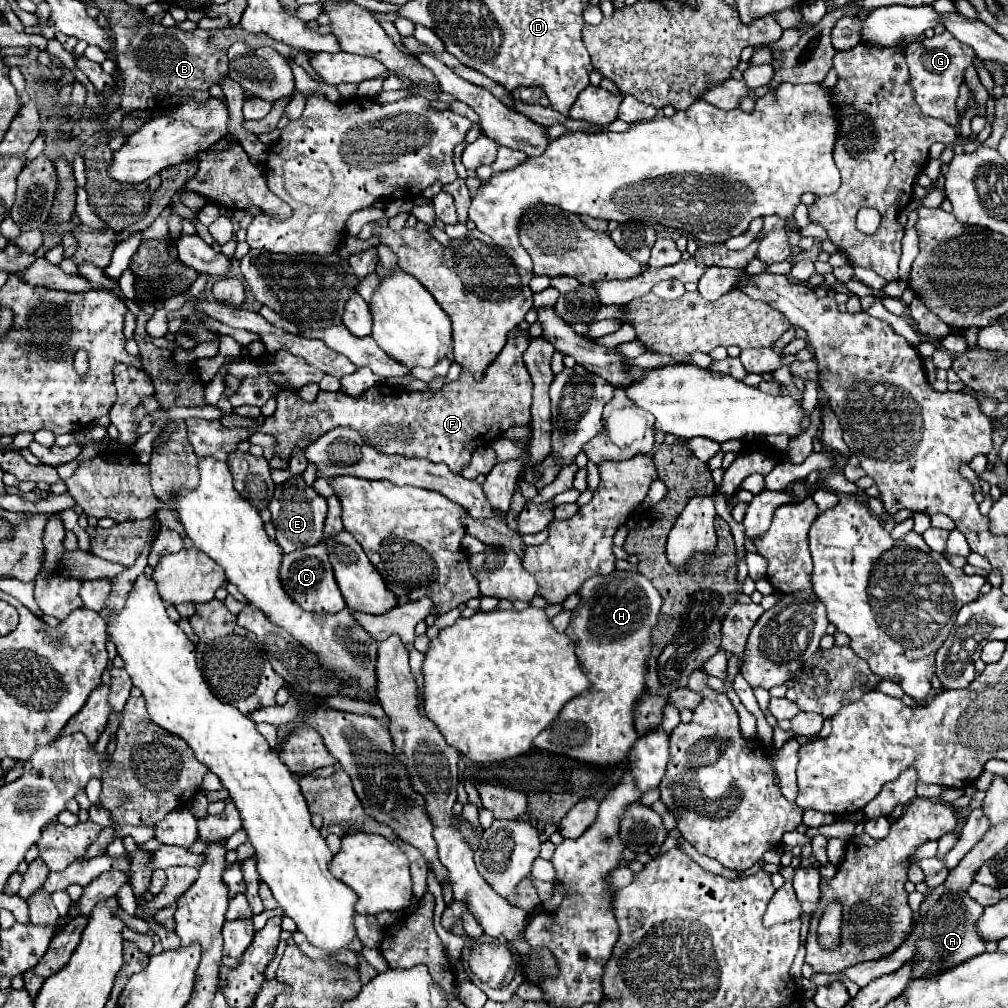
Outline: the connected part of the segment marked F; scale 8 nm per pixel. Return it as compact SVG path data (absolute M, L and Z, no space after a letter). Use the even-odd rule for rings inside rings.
M513 329L507 335L507 345L487 367L481 381L475 381L473 375L463 369L457 381L447 383L441 389L391 391L391 385L375 385L357 399L339 391L321 391L313 403L303 401L295 393L281 391L277 395L275 413L267 417L265 423L255 430L226 428L219 419L188 418L185 421L187 435L197 457L215 457L219 461L227 461L229 451L237 449L240 441L246 440L254 432L267 433L277 441L275 455L289 461L293 449L305 449L307 445L311 445L311 441L317 441L317 437L325 435L335 427L349 427L363 437L365 445L371 445L379 453L421 457L435 463L445 463L453 473L459 473L469 463L471 453L479 445L491 443L509 427L531 423L529 407L533 383L523 363L523 353L529 341L531 337L527 331ZM389 429L393 433L391 437Z

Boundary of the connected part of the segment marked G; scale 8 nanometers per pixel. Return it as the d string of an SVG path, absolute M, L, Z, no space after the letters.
M943 31L941 35L935 35L931 39L923 39L917 43L907 43L905 47L905 59L909 65L911 75L911 89L915 93L915 101L921 107L921 111L929 117L943 119L949 125L959 123L959 111L957 111L957 95L959 87L963 83L965 69L973 63L975 51L969 45L959 43L951 33Z

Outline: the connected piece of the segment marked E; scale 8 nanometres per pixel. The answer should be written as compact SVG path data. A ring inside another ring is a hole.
M291 477L275 487L275 495L269 501L269 511L273 515L273 525L277 529L277 543L285 553L321 543L323 521L327 517L327 501L321 495L317 495L313 487L305 485L301 477Z

